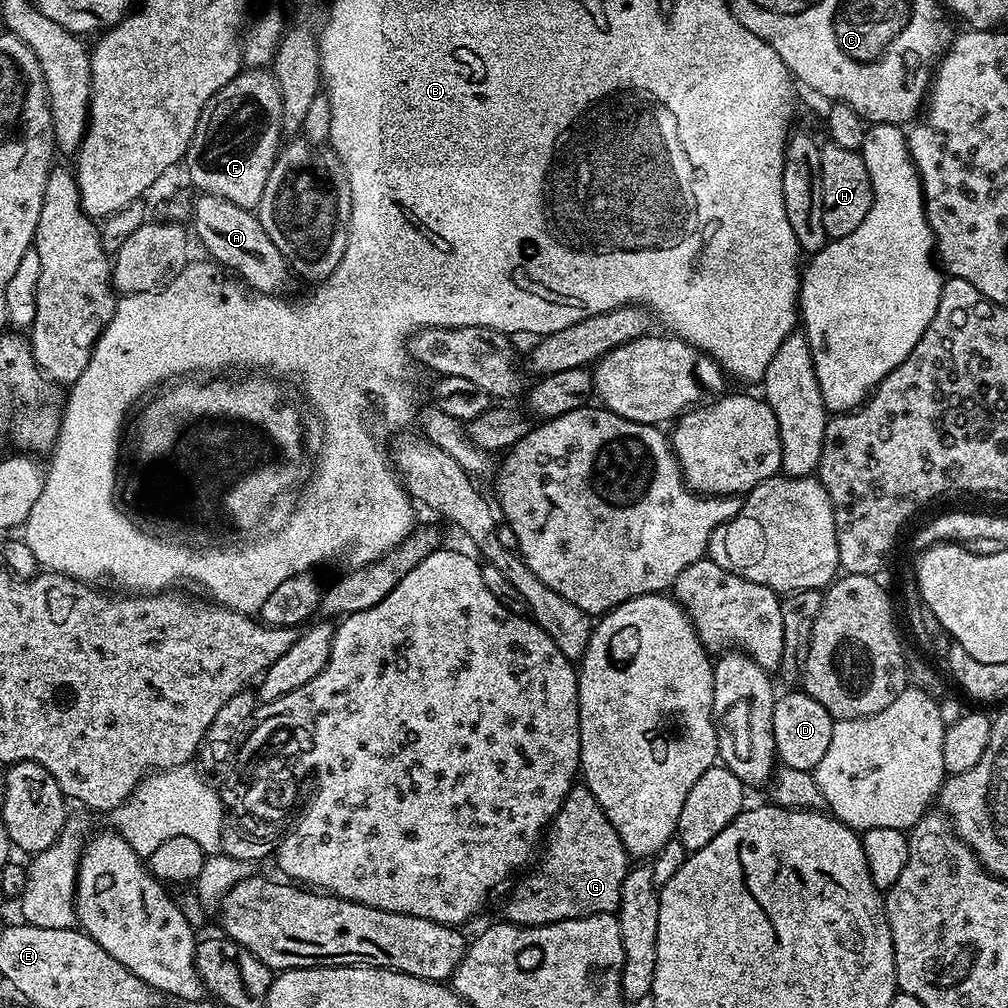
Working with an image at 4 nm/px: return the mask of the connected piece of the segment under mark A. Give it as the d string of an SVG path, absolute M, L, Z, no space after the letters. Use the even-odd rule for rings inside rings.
M197 195L190 208L190 223L200 239L200 244L209 252L211 259L229 273L235 274L251 291L267 296L280 296L294 281L294 273L288 267L288 260L270 242L270 234L262 230L259 215L251 208L234 206L224 198Z

